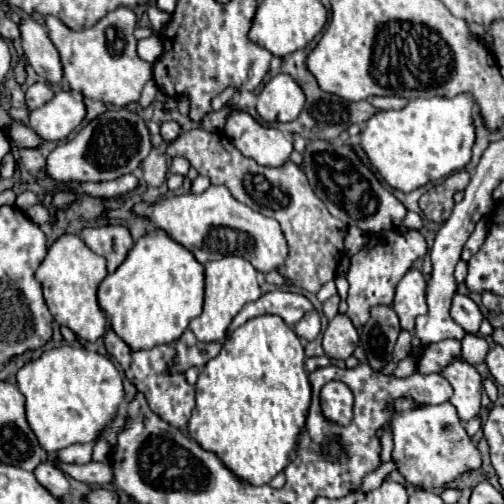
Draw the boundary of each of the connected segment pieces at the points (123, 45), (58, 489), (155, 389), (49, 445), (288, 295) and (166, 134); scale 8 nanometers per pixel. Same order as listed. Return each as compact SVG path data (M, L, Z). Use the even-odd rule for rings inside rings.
M120 6L114 12L100 18L92 28L86 28L86 30L80 30L80 32L66 28L56 16L46 16L46 28L48 28L48 36L50 36L52 44L56 46L58 54L60 54L62 72L64 72L64 78L70 84L72 92L82 92L84 98L102 100L102 102L114 104L118 108L124 108L128 104L138 102L144 84L152 78L152 64L140 60L140 56L136 54L136 38L134 38L136 16L130 8Z
M40 464L40 466L34 470L34 476L36 476L36 480L38 480L54 498L66 502L66 498L68 498L68 494L70 494L70 482L66 480L66 476L64 476L58 468L54 468L54 466L50 466L50 464Z
M110 328L104 334L104 342L108 352L120 362L126 378L138 388L138 392L146 396L146 402L152 408L152 412L156 412L162 420L170 422L178 430L186 428L190 412L194 408L194 386L186 382L184 374L166 374L166 368L172 364L172 358L176 356L174 346L156 346L152 350L132 352Z
M60 346L18 370L18 388L26 396L26 418L46 452L96 440L124 400L122 378L110 358L86 348Z
M274 290L274 292L266 292L262 298L258 298L256 302L248 302L232 320L232 324L228 326L226 336L230 336L238 326L242 326L246 320L262 316L262 314L276 314L280 316L288 326L294 326L308 310L312 310L314 306L310 304L310 300L298 292L290 292L290 290Z
M164 122L162 124L162 138L166 142L174 142L180 136L180 126L176 122Z

